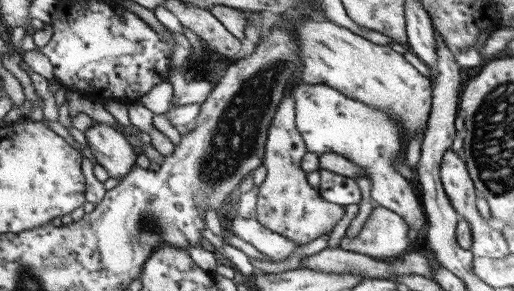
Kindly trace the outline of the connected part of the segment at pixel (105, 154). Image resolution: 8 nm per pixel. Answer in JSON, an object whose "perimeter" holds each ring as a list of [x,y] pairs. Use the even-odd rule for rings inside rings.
{"perimeter":[[[97,121],[97,124],[87,129],[84,134],[96,163],[101,164],[107,170],[110,178],[125,179],[126,175],[129,175],[137,168],[137,153],[135,153],[135,148],[129,144],[129,140],[121,132],[115,130],[111,125],[105,125]]]}

